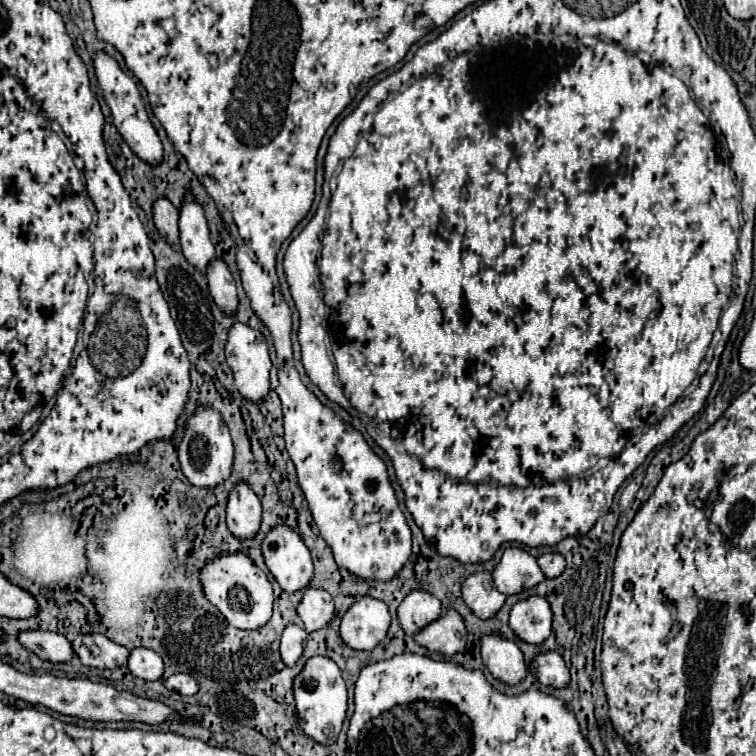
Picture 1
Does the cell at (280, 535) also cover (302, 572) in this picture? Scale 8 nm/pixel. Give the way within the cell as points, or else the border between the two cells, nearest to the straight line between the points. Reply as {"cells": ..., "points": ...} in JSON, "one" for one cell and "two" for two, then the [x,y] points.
{"cells":"one","points":[[287,537],[300,575]]}

